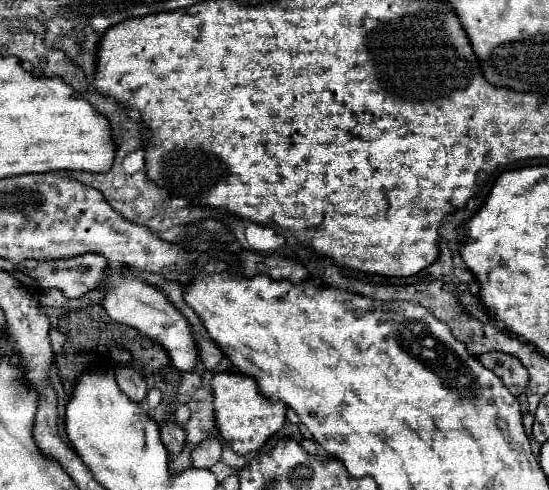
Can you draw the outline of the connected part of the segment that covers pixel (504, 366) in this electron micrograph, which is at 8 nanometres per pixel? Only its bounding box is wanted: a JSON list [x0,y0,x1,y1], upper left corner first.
[478,353,528,397]

